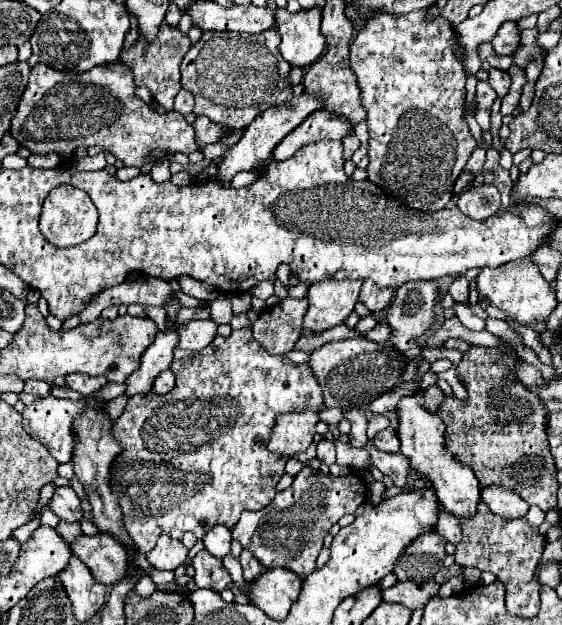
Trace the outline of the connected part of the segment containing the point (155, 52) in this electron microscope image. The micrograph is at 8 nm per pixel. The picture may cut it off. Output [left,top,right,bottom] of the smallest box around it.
[121,21,191,111]

